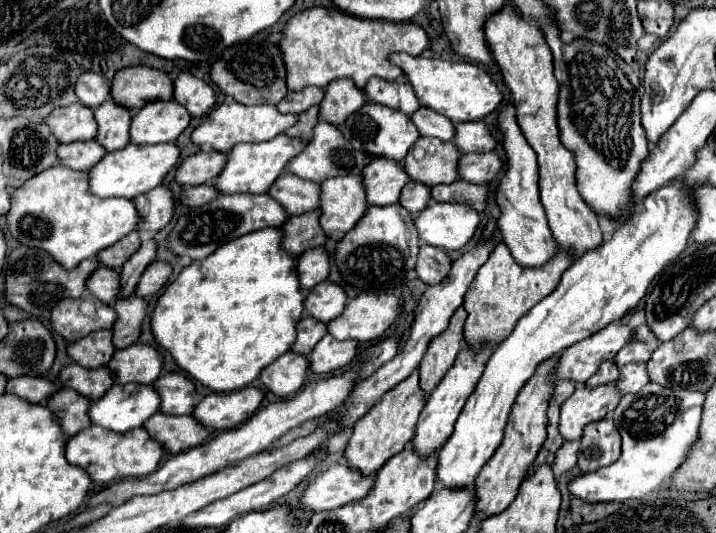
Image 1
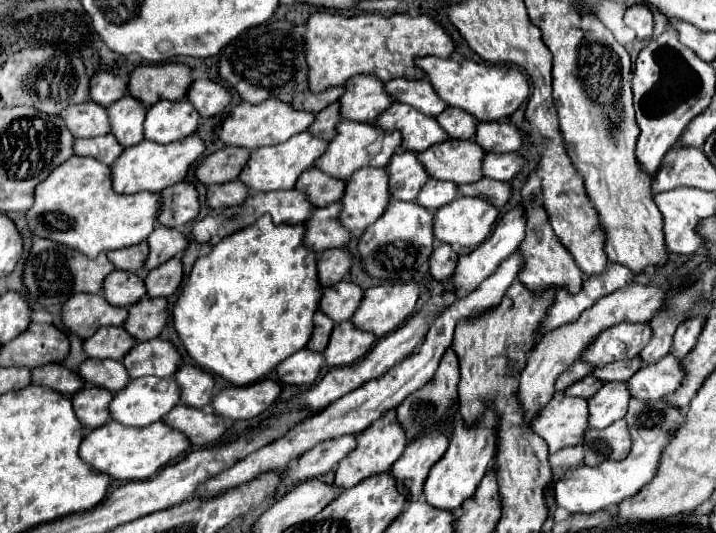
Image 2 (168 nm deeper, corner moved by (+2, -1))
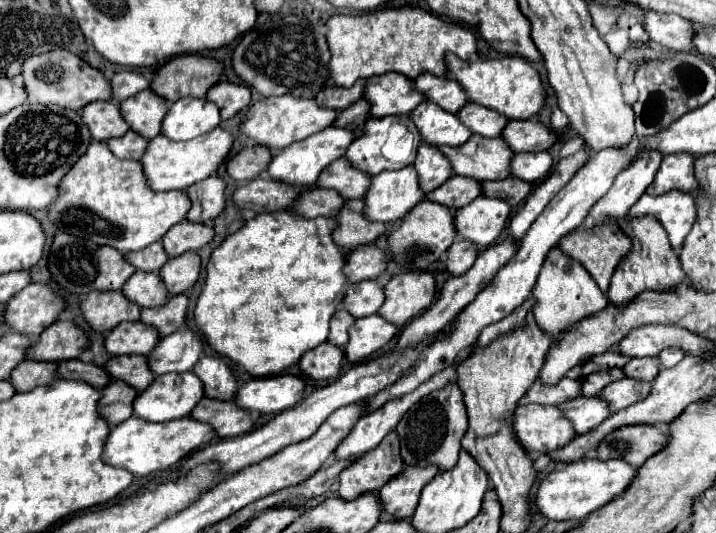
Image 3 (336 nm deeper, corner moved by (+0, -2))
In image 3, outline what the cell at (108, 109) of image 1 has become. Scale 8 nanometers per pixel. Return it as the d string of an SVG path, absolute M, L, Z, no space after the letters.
M142 90L140 94L120 102L120 114L130 130L146 140L160 134L160 118L164 118L166 108L166 100L156 96L152 90Z

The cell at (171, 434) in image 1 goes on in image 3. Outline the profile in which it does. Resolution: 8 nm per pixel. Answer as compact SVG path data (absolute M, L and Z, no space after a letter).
M202 398L196 404L196 408L190 412L190 418L212 426L214 434L222 440L240 436L252 430L254 426L250 412L240 410L234 402L220 402L220 400L210 400L210 398Z

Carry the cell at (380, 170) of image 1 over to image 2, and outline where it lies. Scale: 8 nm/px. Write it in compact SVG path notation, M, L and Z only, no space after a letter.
M414 151L396 153L386 171L390 171L390 197L400 201L414 201L428 181L428 173Z

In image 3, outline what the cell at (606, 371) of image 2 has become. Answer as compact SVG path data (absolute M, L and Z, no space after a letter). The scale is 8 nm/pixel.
M612 368L612 370L606 370L606 372L594 372L594 374L590 374L588 378L582 380L582 394L584 396L596 396L608 384L622 380L622 378L624 378L624 372L620 368Z

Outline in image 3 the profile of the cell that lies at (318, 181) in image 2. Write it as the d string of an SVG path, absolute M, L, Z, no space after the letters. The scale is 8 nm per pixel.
M344 158L332 162L328 168L322 170L320 178L316 180L318 188L332 188L342 198L364 198L368 190L370 176L348 166Z

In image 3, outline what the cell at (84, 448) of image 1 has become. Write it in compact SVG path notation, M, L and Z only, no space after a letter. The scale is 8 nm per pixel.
M128 418L126 422L114 426L108 434L106 446L102 450L102 460L110 466L124 468L132 476L148 476L152 472L170 470L180 464L190 452L206 446L214 438L214 430L192 418L182 418L176 422L140 422L140 418Z

